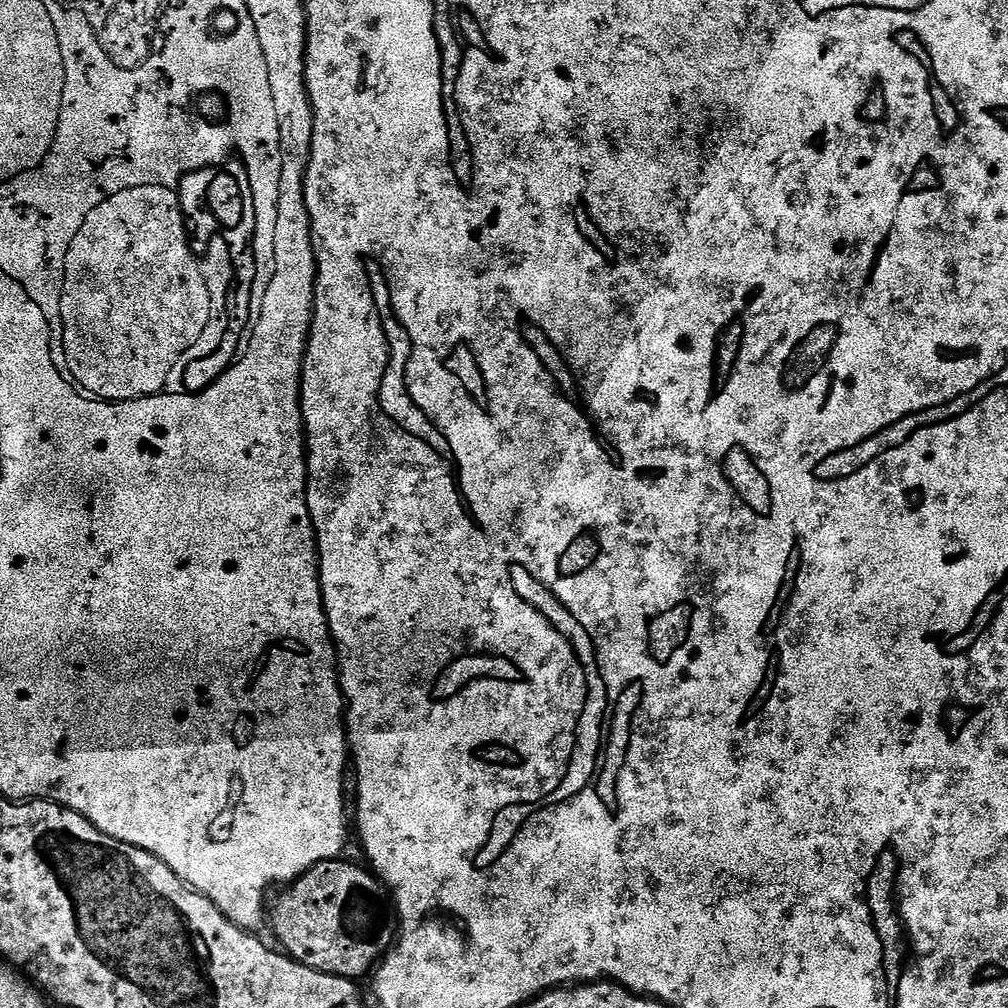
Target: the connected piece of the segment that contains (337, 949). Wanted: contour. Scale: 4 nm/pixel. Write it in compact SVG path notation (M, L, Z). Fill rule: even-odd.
M337 858L318 862L306 874L302 874L287 885L270 904L270 924L276 935L275 943L287 955L300 964L310 966L319 972L341 976L347 980L359 981L373 971L380 961L392 951L398 939L398 917L387 888L380 883L380 877L367 867L347 864L347 859Z

